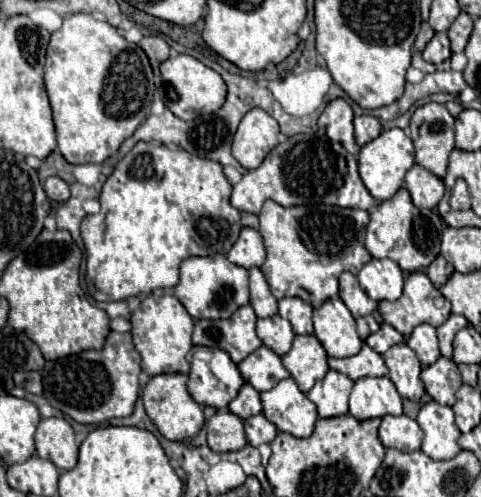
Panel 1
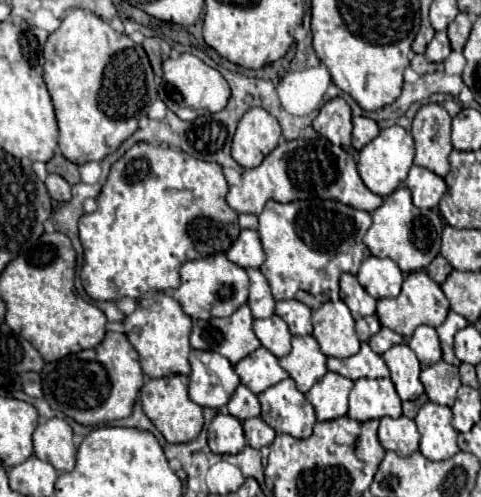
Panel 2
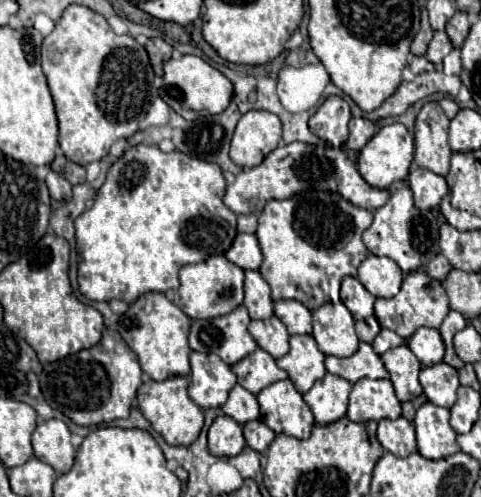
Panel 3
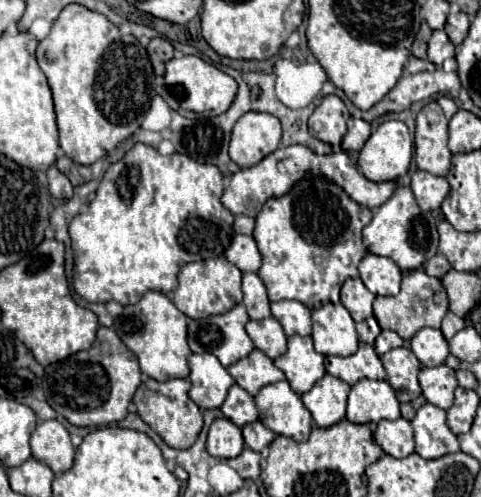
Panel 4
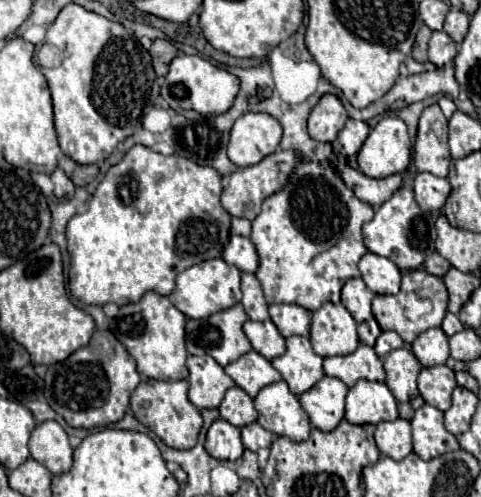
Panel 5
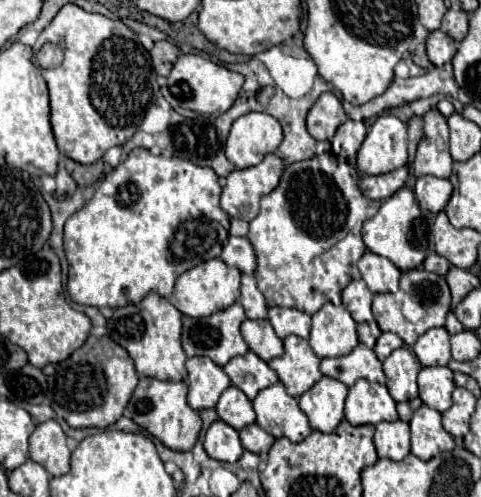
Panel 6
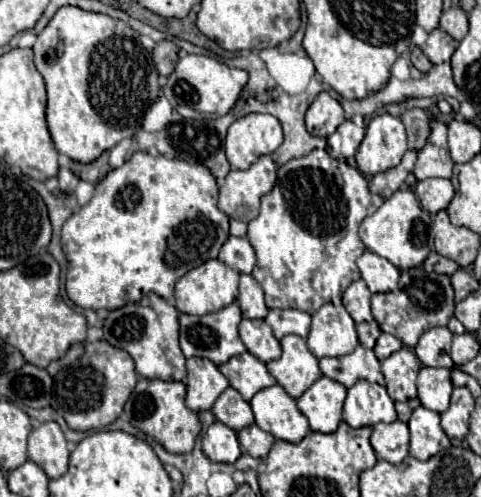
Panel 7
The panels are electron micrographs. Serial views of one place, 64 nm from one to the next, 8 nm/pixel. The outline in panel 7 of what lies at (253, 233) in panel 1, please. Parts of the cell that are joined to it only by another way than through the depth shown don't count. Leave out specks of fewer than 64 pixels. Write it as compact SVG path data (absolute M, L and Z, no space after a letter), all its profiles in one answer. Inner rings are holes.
M230 236L224 242L218 260L222 260L224 264L228 264L232 270L240 274L250 274L256 266L256 254L250 242L246 238L236 238L236 236Z

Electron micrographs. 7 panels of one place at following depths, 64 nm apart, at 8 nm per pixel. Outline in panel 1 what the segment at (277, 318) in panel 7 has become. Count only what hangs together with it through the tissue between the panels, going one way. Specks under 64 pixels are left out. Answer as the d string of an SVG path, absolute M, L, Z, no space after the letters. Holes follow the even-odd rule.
M298 296L282 298L278 302L278 314L290 320L296 334L312 334L312 306Z

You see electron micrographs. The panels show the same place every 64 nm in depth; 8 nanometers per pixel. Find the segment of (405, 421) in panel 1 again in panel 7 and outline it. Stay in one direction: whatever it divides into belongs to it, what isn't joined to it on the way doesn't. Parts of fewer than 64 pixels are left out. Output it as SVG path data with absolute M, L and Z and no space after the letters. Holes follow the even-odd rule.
M400 420L390 424L380 422L374 426L370 442L378 458L388 460L392 464L400 464L408 456L408 442L410 442L408 424Z

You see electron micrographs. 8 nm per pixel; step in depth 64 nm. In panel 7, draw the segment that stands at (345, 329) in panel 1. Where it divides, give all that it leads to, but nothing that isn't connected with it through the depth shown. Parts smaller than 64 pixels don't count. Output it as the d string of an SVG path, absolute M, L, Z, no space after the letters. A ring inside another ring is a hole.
M324 304L312 314L312 330L306 342L316 358L346 356L358 346L356 324L344 306Z

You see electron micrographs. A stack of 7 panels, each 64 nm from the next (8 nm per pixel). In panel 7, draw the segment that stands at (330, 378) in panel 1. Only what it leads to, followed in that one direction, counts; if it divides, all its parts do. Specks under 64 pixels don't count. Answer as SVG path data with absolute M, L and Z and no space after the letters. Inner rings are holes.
M322 376L300 398L298 408L308 418L314 432L334 432L342 420L342 406L346 400L346 388Z

